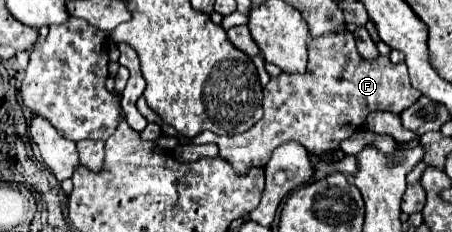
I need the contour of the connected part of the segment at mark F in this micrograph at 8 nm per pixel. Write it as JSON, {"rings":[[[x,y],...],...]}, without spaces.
{"rings":[[[351,31],[311,37],[307,49],[307,73],[281,73],[271,79],[263,89],[265,115],[247,133],[219,137],[205,131],[197,135],[193,143],[215,143],[219,147],[219,157],[225,159],[237,175],[245,175],[251,167],[265,167],[275,147],[289,141],[301,143],[309,155],[331,157],[341,149],[339,145],[343,139],[363,127],[369,113],[391,111],[399,115],[421,97],[409,83],[405,63],[395,65],[387,55],[363,59],[355,49]]]}

